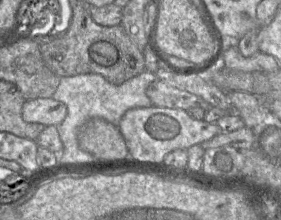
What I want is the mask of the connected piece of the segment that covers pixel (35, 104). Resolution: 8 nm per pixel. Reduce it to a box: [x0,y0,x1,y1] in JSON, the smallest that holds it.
[21,97,67,126]

